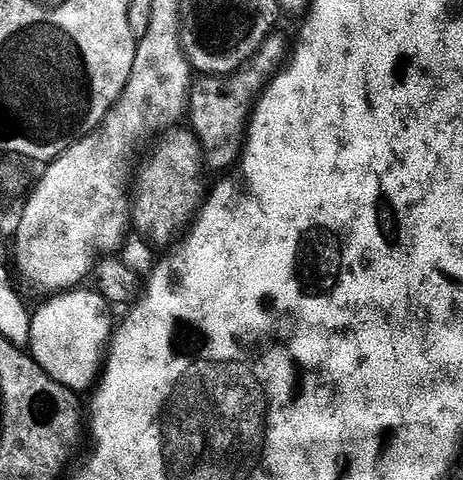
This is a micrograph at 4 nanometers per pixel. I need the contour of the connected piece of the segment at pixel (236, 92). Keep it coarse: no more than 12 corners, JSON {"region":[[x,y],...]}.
{"region":[[268,36],[229,80],[194,96],[189,124],[207,165],[237,161],[256,97],[285,61]]}

